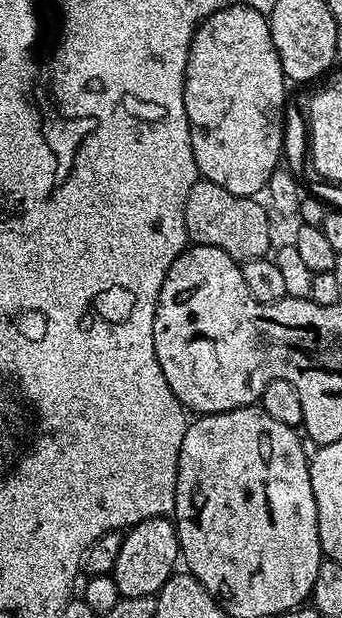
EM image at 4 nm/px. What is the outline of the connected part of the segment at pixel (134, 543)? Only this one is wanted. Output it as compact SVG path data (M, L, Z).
M152 517L132 526L122 536L119 559L115 559L112 579L122 597L151 597L161 592L179 565L177 527L169 517Z

